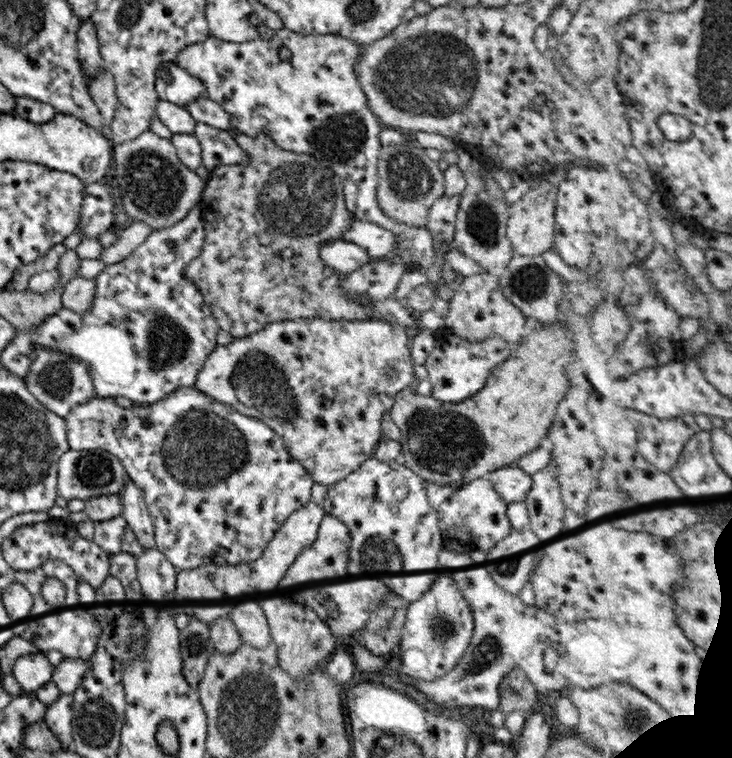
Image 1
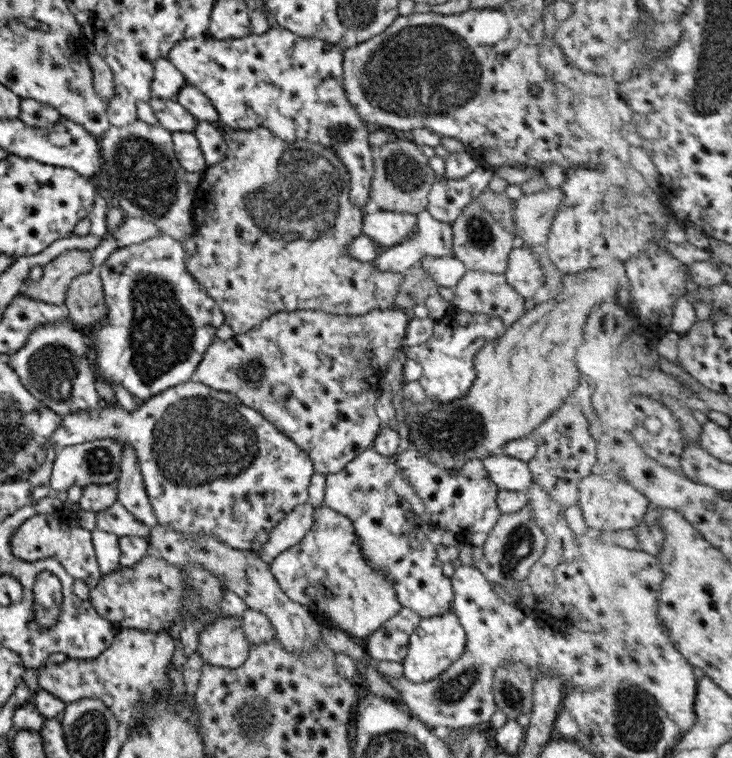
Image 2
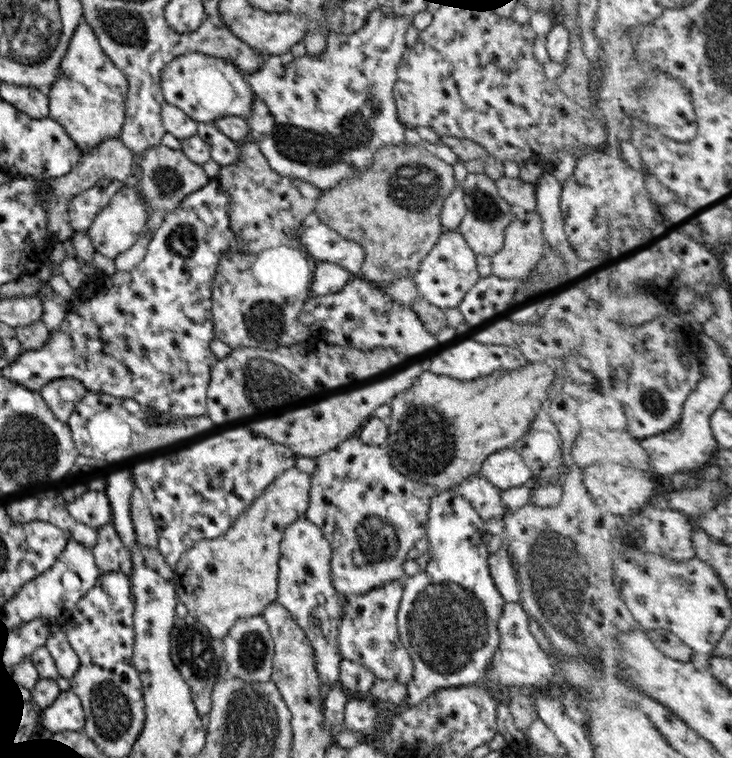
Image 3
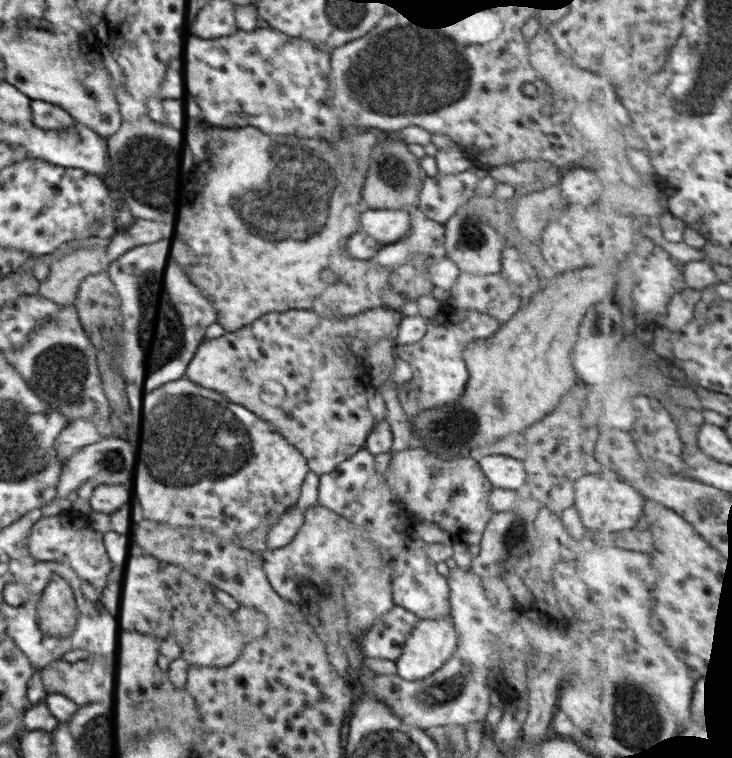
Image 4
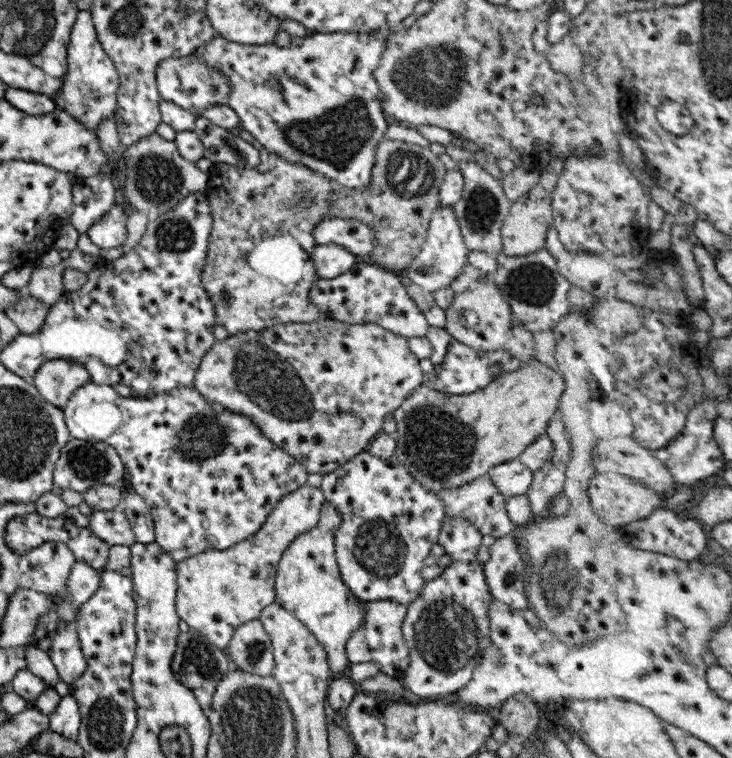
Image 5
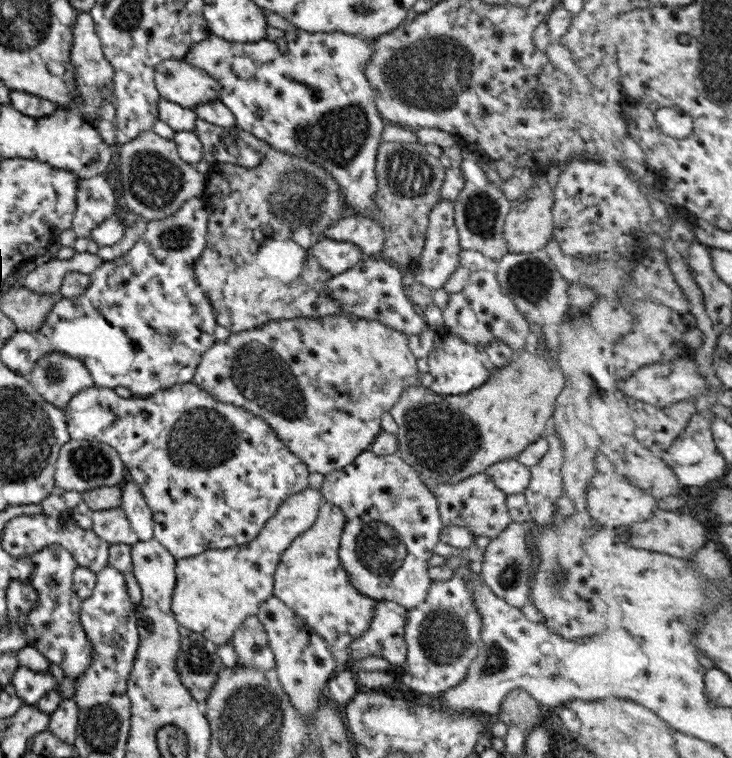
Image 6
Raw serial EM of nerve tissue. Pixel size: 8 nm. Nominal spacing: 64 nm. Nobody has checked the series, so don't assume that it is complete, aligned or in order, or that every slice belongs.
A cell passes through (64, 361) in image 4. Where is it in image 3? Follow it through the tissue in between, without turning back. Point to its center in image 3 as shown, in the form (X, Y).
(61, 397)

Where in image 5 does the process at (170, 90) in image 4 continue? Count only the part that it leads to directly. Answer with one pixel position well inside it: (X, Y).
(186, 81)

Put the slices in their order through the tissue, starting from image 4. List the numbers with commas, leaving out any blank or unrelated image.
4, 2, 1, 6, 5, 3

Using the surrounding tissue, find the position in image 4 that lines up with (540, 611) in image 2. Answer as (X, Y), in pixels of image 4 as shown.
(537, 611)

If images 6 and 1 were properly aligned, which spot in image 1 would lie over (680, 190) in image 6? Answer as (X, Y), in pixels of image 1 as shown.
(681, 194)

